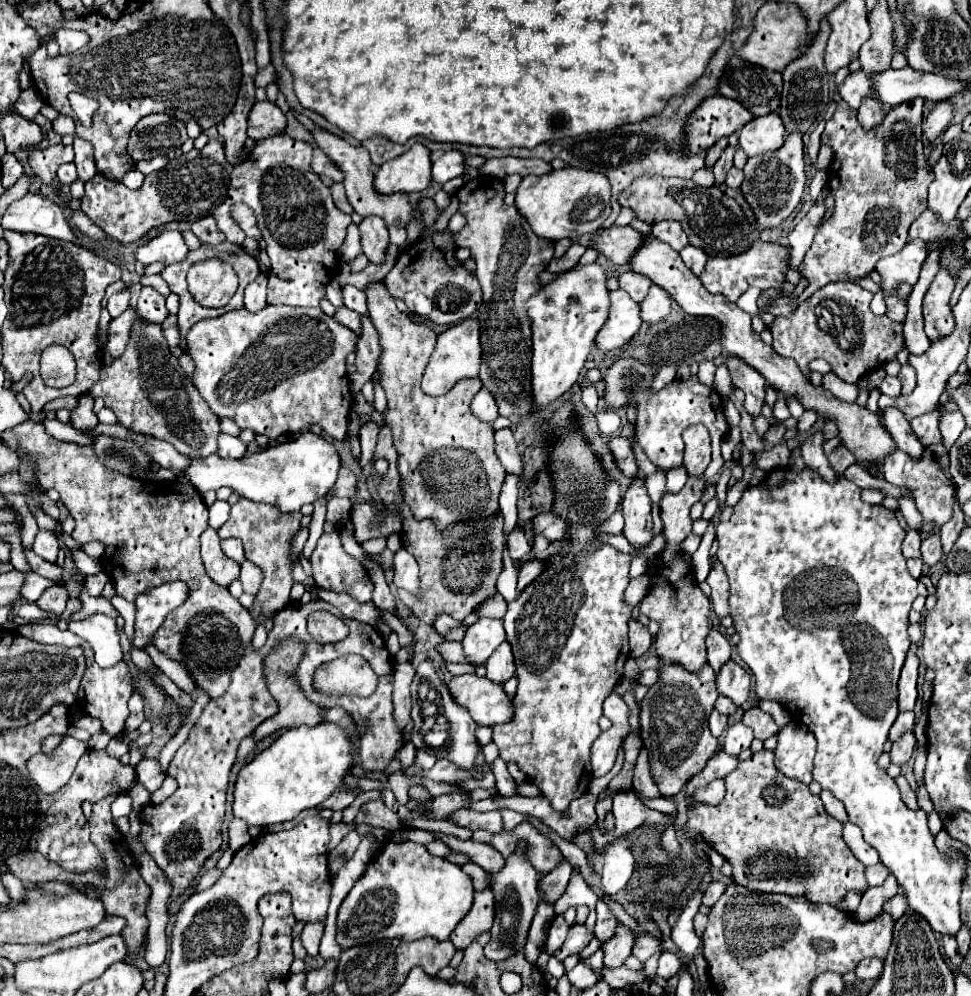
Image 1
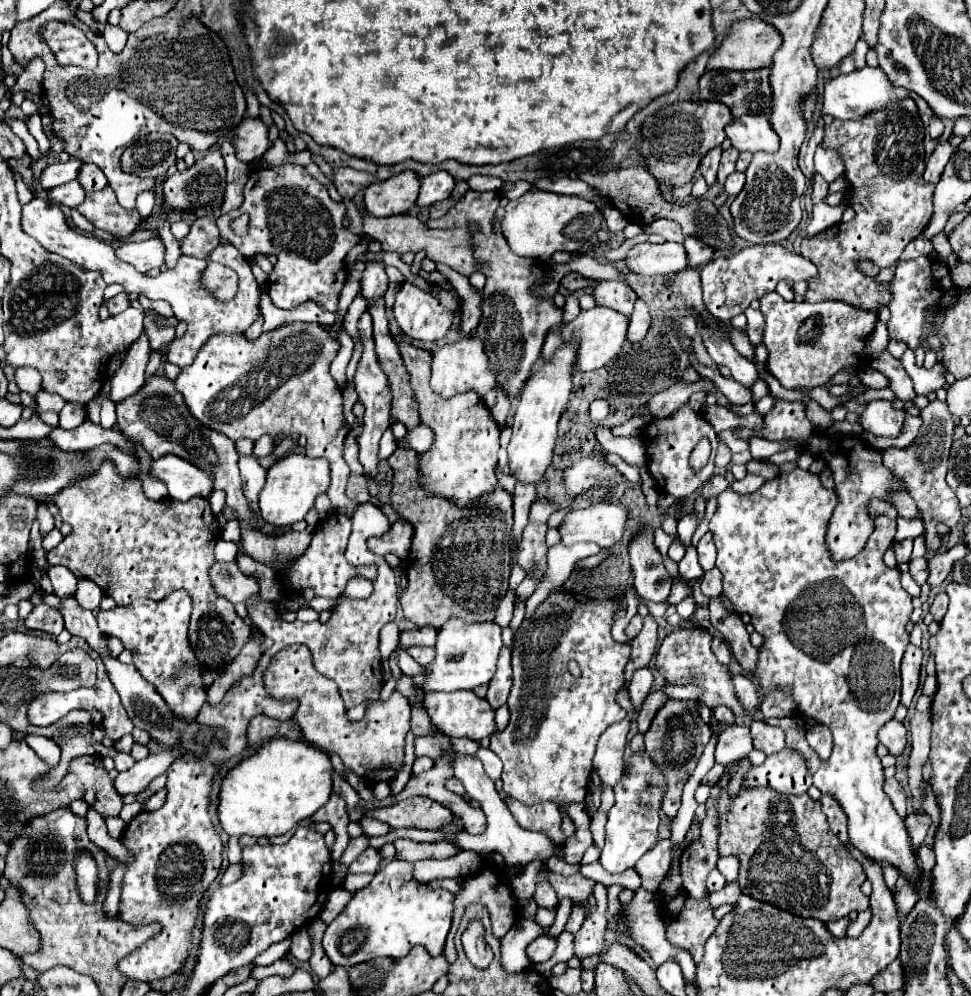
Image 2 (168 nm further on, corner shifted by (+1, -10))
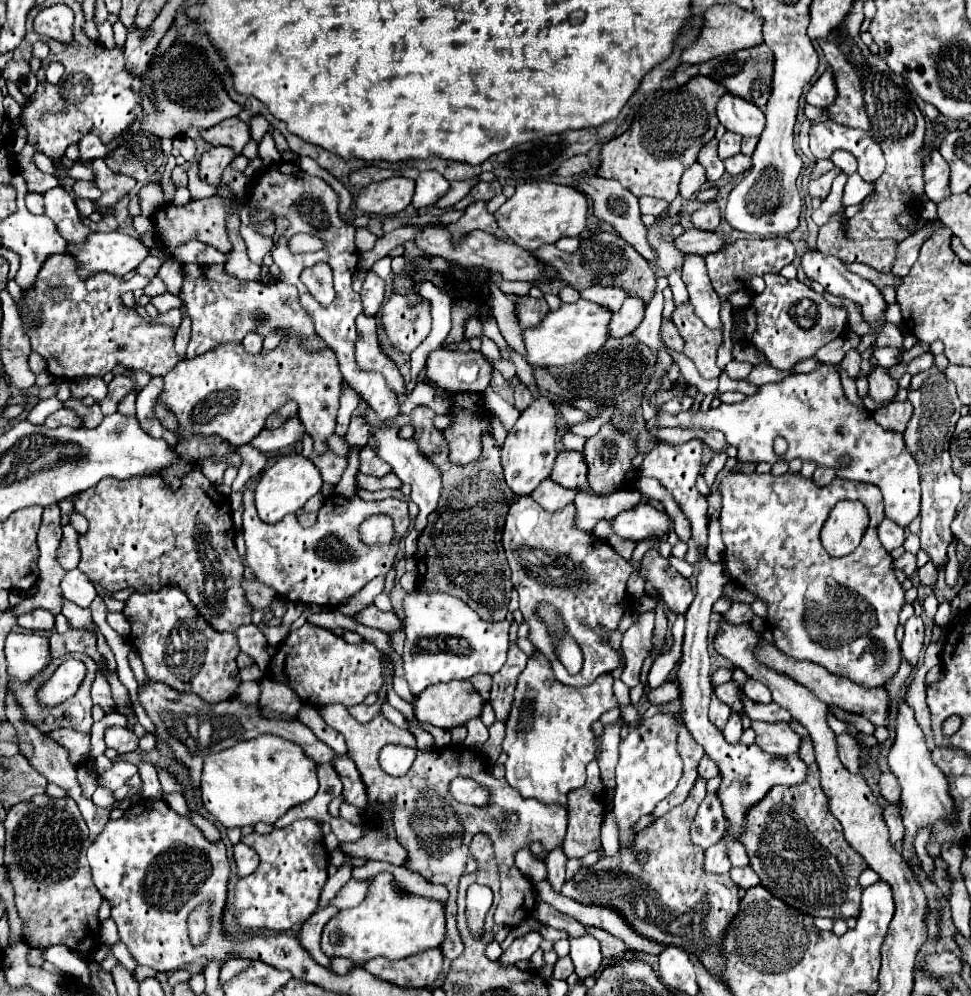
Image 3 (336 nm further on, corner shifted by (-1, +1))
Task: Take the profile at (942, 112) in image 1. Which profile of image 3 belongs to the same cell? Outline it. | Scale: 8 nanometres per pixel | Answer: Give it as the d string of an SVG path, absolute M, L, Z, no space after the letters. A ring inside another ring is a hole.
M934 151L930 161L924 165L924 181L926 181L926 195L930 201L938 203L946 197L950 197L950 187L948 187L948 163L944 161L944 157Z

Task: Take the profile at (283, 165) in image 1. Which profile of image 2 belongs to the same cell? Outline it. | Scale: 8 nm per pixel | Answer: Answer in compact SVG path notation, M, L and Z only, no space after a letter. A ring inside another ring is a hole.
M284 162L280 166L252 170L244 186L244 202L238 210L222 214L216 224L224 240L232 242L246 258L262 252L274 254L278 262L268 276L268 294L276 308L294 308L306 300L336 312L340 290L346 282L344 256L360 242L356 234L342 226L344 204L334 202L326 188L314 180L304 166ZM240 216L250 216L250 232L246 238L230 230L230 222Z

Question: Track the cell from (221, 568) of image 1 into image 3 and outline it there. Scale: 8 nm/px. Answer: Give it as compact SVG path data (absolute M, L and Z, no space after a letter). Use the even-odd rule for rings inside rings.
M244 581L242 583L244 589L246 589L246 595L248 595L248 603L254 607L254 609L266 609L274 597L276 597L276 591L272 591L272 587L260 583L260 581Z

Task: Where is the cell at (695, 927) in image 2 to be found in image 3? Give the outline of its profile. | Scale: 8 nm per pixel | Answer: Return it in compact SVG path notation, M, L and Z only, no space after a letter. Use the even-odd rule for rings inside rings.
M698 777L688 799L680 807L674 807L668 815L660 817L658 821L654 821L636 835L632 851L620 849L614 857L606 855L592 867L580 869L574 875L574 879L568 881L568 897L584 905L600 905L618 911L638 935L644 935L646 939L652 939L654 943L660 945L682 947L684 951L692 953L714 979L720 979L724 967L724 957L720 951L724 935L728 931L728 923L738 913L738 885L730 879L730 875L704 873L704 851L690 841L690 825L704 797L706 781ZM640 853L646 853L644 863L638 859Z

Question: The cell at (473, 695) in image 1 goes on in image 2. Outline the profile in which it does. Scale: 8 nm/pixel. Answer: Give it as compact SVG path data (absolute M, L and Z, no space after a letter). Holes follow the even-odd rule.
M454 690L450 694L426 694L424 696L424 706L426 712L432 720L432 724L452 736L452 738L470 738L480 742L486 736L492 736L496 732L496 722L494 722L494 708L480 696L476 696L472 690Z

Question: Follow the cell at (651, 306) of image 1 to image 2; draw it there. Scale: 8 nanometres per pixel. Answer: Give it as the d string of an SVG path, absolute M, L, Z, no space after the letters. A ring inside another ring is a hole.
M636 300L634 304L634 312L630 316L630 326L628 326L628 340L630 342L638 342L642 340L648 330L652 326L652 316L650 316L650 308L644 300Z

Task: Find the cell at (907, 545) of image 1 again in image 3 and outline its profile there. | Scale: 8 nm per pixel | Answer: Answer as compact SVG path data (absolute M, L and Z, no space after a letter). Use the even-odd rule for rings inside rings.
M884 519L880 529L878 529L878 537L880 537L880 543L886 551L892 551L896 547L900 547L904 543L904 529L900 525L896 525L894 521L890 519Z

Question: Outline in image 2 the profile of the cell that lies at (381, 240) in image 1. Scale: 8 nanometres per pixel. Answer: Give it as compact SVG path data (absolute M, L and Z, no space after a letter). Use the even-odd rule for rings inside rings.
M366 262L366 268L364 268L364 276L362 276L362 288L360 292L366 296L366 300L374 300L378 296L382 296L388 288L388 276L384 272L384 264L382 262Z

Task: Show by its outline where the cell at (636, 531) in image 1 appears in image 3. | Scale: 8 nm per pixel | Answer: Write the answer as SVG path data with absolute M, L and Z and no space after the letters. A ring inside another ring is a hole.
M650 549L642 559L642 571L640 575L654 583L658 595L662 595L664 603L674 613L686 613L694 593L688 579L684 579L676 569L670 567L668 559L660 557L656 549Z

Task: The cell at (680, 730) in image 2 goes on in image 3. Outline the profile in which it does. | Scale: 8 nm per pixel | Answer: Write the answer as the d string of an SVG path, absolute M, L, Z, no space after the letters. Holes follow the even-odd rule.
M680 725L678 753L680 753L680 757L682 757L682 761L684 761L684 775L682 775L678 787L674 789L674 793L672 793L668 799L664 799L664 801L656 807L656 811L652 813L654 819L664 817L670 809L674 809L674 807L678 807L680 803L684 803L684 799L688 797L688 793L690 793L694 781L698 779L698 761L700 761L702 755L704 755L704 747L700 747L698 743L694 743L694 739L690 737L690 733L688 733L688 729L686 729L684 725Z

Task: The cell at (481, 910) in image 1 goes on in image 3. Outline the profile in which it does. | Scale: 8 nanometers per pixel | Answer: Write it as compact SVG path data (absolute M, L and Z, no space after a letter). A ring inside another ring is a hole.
M332 705L332 707L322 707L318 709L320 715L324 717L324 721L334 727L338 733L344 735L344 741L346 741L346 747L348 747L348 757L356 763L356 769L360 771L360 777L362 777L362 783L366 785L366 795L368 795L368 807L366 807L366 817L368 819L378 819L378 813L382 813L386 809L388 803L392 803L392 795L396 795L394 803L392 803L392 823L394 823L394 831L396 831L396 841L408 851L408 861L404 863L404 867L408 867L410 871L414 873L420 873L426 881L430 883L438 883L438 885L444 885L448 891L450 891L450 935L446 935L444 943L442 943L442 953L444 957L448 959L456 959L462 951L464 951L464 943L462 943L462 937L458 933L458 927L456 927L456 897L458 897L458 879L464 875L464 873L472 873L476 871L478 863L476 859L472 857L470 853L470 843L472 843L472 837L476 833L488 833L492 843L494 843L494 851L496 851L496 859L498 859L498 867L500 867L500 879L502 879L502 899L500 899L500 905L496 907L496 913L494 913L494 923L498 925L506 925L506 927L514 927L518 925L520 921L528 919L536 907L536 895L534 895L534 889L532 889L532 881L522 873L518 871L518 867L514 865L514 855L520 851L520 849L530 849L532 843L540 843L542 845L542 853L540 855L534 855L536 859L544 861L548 857L550 851L554 851L556 847L562 847L562 841L564 841L564 835L566 835L566 823L568 823L568 815L566 815L566 809L564 807L558 807L558 805L544 805L536 799L522 799L518 791L514 791L506 779L494 779L492 773L490 773L490 765L488 765L488 759L482 757L480 751L468 751L464 745L452 745L452 747L442 747L440 753L426 753L426 751L418 751L416 755L416 761L414 765L410 767L410 773L402 775L402 777L390 777L388 773L382 771L382 767L378 765L378 753L380 749L386 745L386 743L398 743L398 745L406 745L406 747L416 747L416 739L414 735L408 731L408 729L400 729L396 725L392 725L390 721L386 721L382 715L376 715L372 721L368 723L358 723L354 721L354 717L348 715L346 707L344 705ZM456 777L472 777L474 781L486 785L492 793L492 803L482 809L482 807L474 807L474 805L466 805L466 803L458 803L452 799L450 795L450 781L456 779ZM508 813L516 813L518 815L518 821L512 823L508 819Z

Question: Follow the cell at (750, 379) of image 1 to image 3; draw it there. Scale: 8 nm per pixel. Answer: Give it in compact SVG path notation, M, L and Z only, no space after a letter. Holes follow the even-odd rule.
M686 255L682 265L682 281L686 283L690 303L696 311L696 315L710 327L720 329L720 299L716 291L712 291L712 283L708 279L708 271L704 265L704 257L700 255Z

